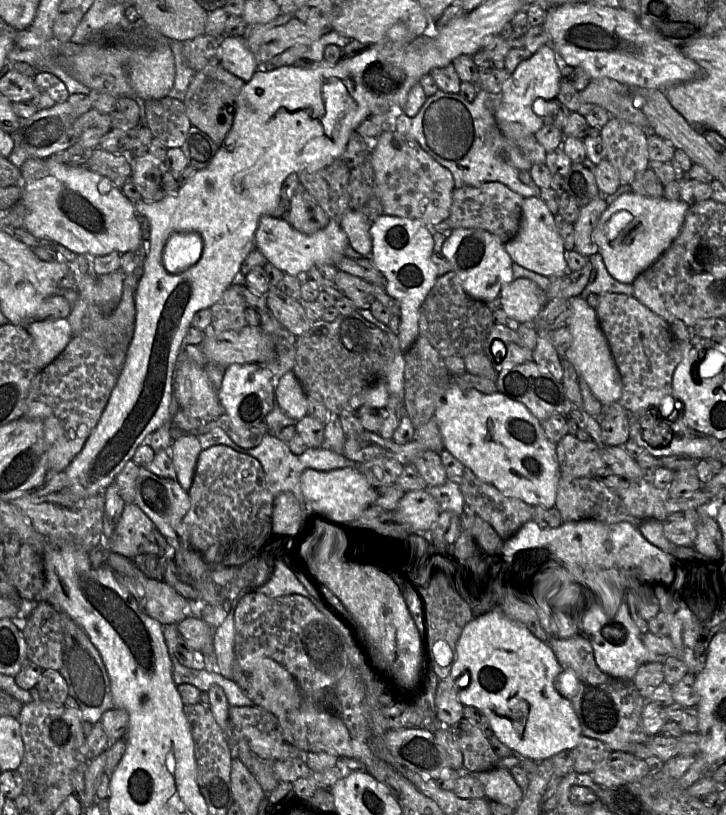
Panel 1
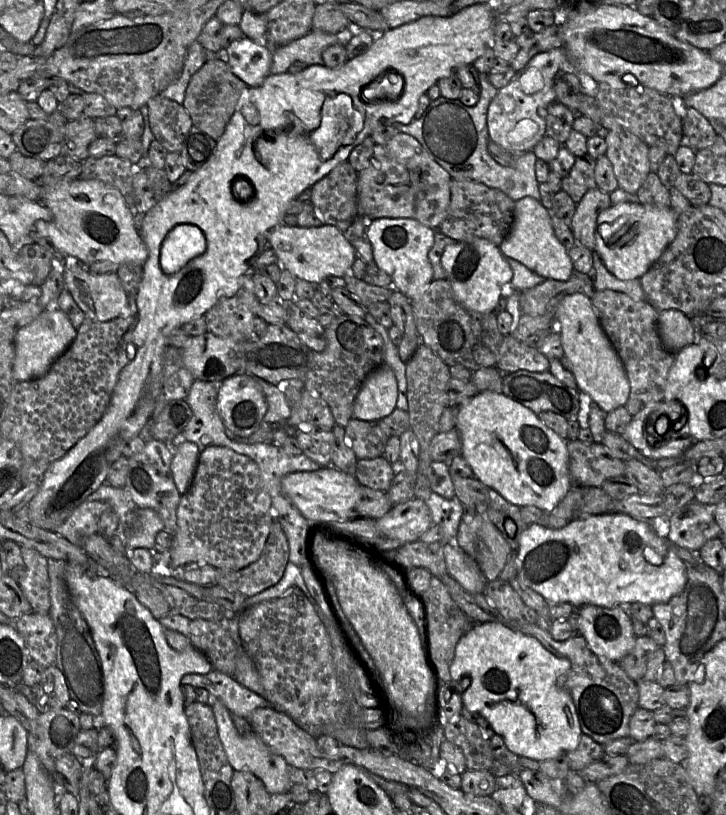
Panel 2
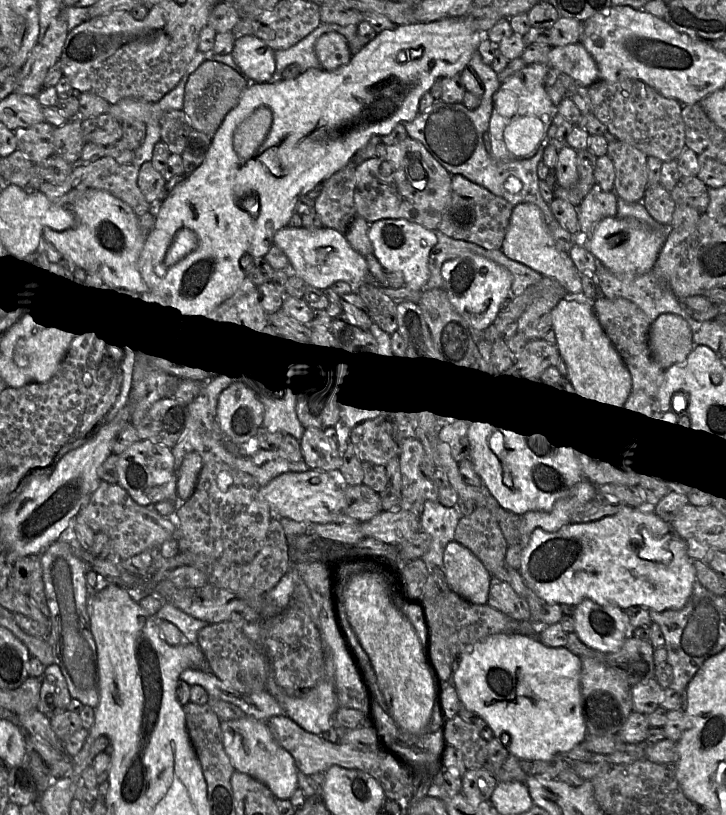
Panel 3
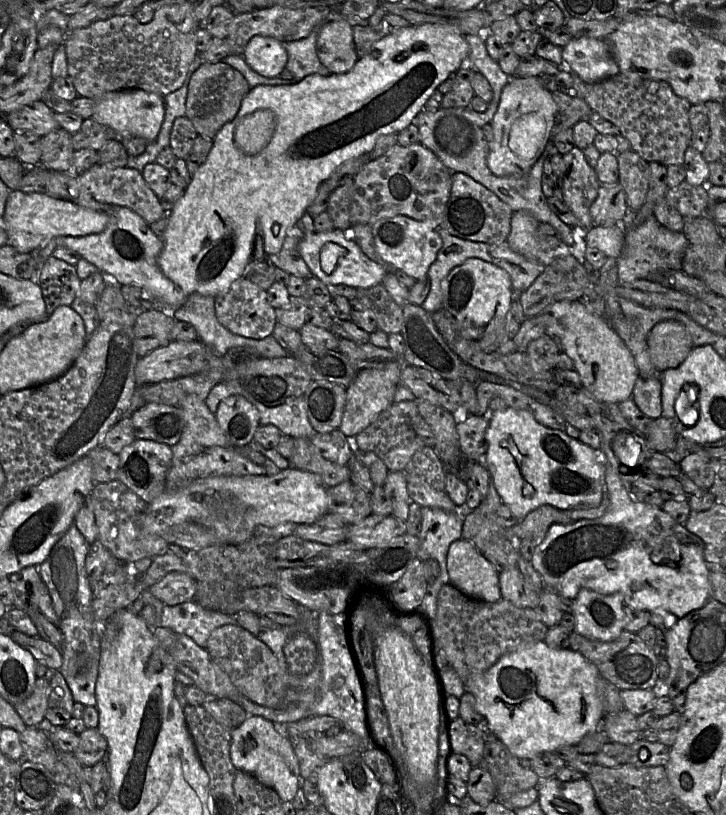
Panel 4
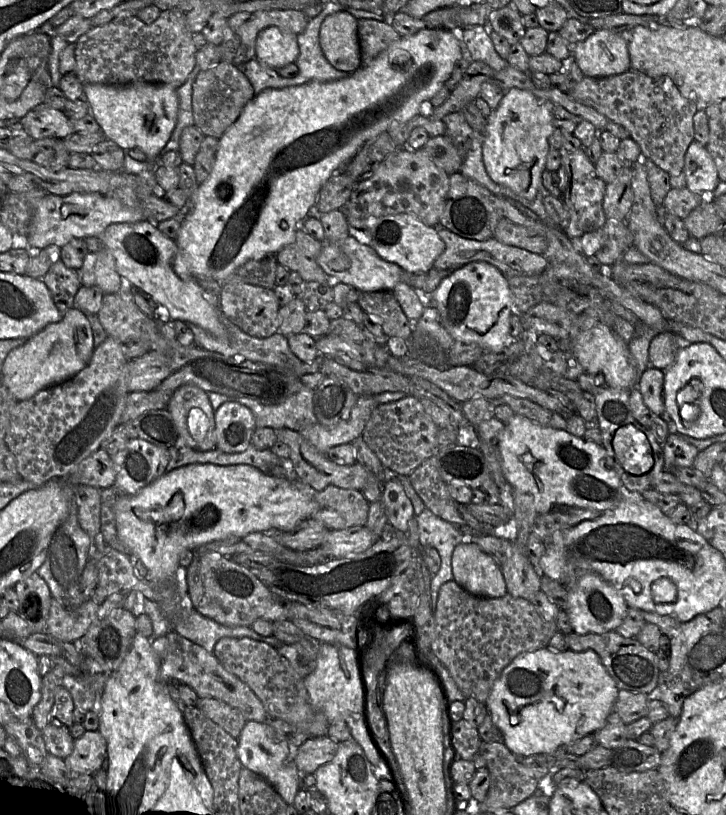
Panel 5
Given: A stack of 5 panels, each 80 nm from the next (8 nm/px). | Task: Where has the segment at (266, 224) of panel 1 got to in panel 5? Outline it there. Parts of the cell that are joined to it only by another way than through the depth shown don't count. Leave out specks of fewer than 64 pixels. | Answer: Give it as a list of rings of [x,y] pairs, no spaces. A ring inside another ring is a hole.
[[[352,233],[338,242],[323,242],[317,263],[332,282],[343,282],[355,287],[358,291],[392,291],[397,283],[403,281],[404,270],[395,263],[379,257],[367,245],[360,235]]]

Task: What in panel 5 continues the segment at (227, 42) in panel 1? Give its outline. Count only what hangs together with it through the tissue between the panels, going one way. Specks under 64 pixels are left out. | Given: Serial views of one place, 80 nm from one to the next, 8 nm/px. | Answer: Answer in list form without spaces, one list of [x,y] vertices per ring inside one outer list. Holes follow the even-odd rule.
[[[269,26],[256,39],[257,58],[270,68],[278,69],[295,62],[299,55],[297,35]]]

